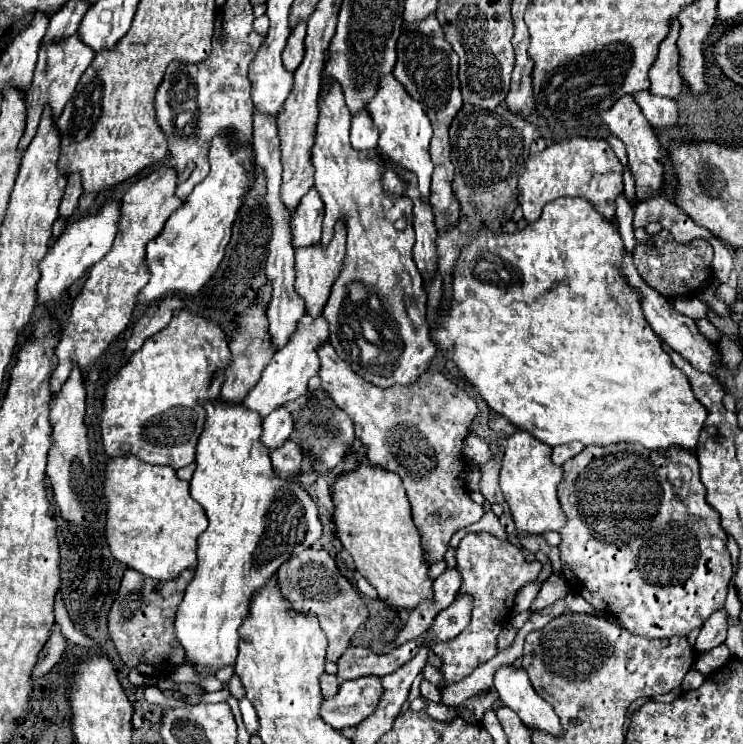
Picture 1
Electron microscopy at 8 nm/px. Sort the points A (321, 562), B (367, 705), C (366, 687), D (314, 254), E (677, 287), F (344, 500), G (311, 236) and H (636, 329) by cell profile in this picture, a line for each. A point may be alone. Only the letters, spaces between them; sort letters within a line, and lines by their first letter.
A
B C
D
E
F
G
H

